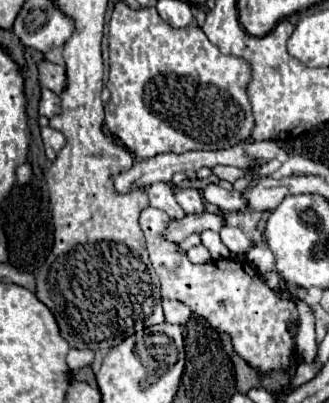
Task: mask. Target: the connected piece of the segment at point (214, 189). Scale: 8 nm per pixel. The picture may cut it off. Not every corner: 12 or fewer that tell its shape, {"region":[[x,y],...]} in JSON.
{"region":[[217,183],[203,189],[207,203],[223,211],[243,209],[239,191],[225,191]]}

